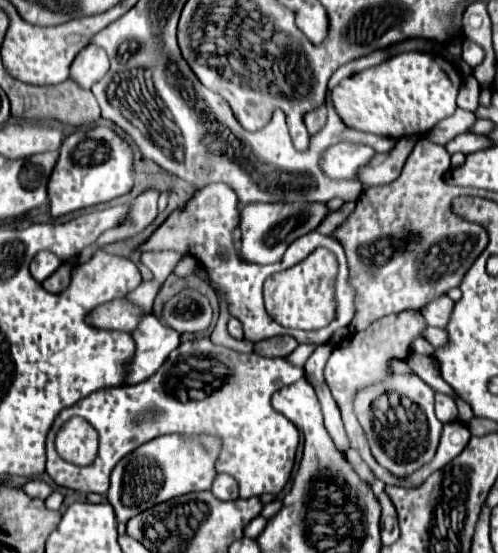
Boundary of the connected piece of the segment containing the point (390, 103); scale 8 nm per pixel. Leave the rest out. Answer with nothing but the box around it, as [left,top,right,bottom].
[331,53,461,139]

